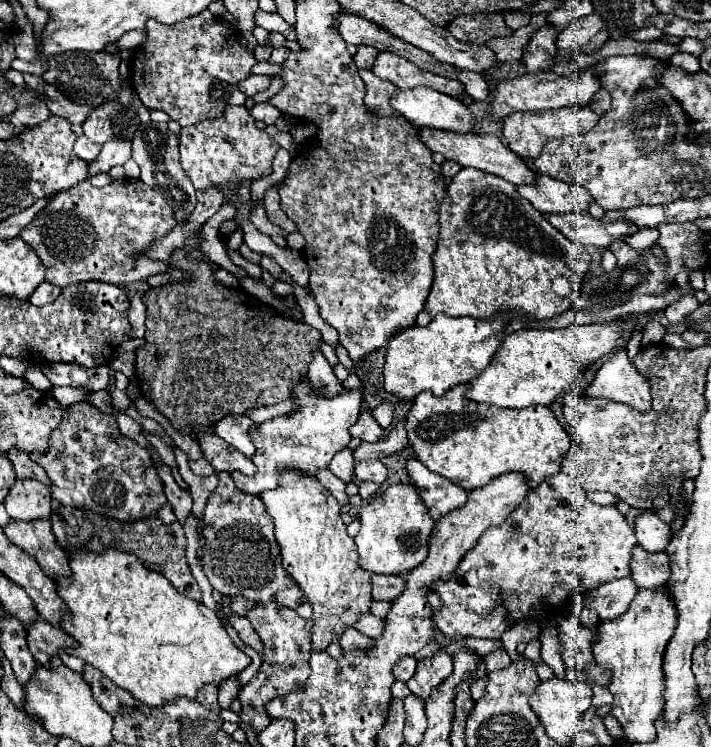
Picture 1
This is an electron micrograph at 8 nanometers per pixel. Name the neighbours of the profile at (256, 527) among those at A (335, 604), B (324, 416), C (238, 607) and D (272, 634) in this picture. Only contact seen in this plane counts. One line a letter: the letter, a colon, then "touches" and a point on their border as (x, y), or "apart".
A: touches (282, 558)
B: touches (239, 487)
C: touches (245, 598)
D: touches (285, 606)

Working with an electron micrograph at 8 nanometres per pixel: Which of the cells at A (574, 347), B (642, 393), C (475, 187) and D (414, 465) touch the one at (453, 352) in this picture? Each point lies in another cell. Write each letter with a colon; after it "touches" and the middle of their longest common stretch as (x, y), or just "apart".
A: touches (488, 362)
B: apart
C: touches (462, 316)
D: apart

